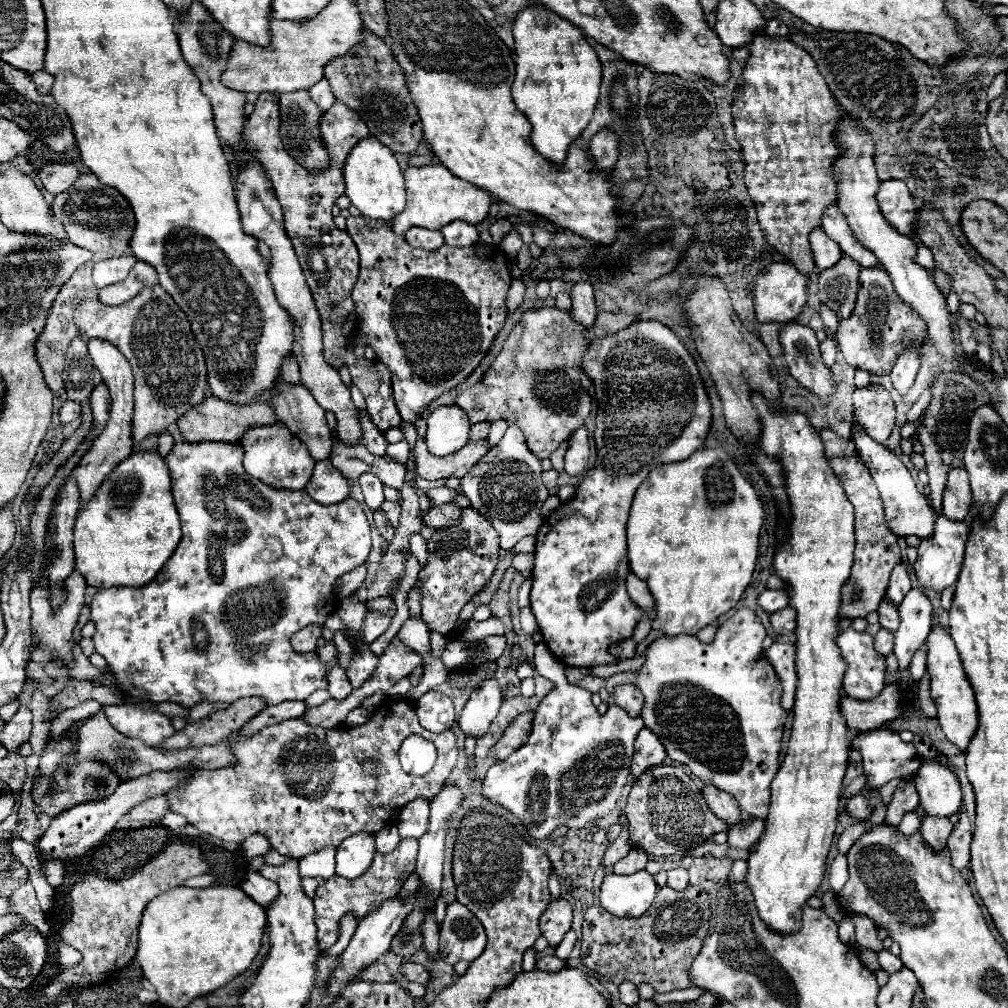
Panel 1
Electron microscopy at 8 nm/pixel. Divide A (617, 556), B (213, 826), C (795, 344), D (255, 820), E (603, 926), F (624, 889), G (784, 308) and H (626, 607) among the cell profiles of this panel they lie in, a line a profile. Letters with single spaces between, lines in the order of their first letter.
A H
B D
C
E
F
G

